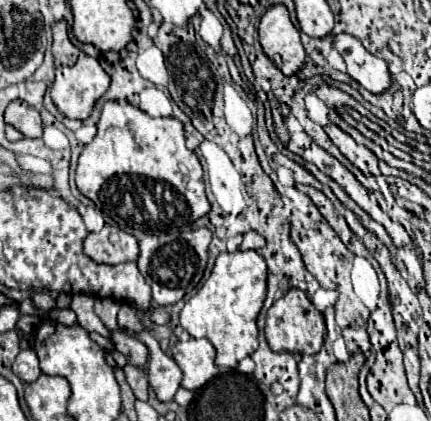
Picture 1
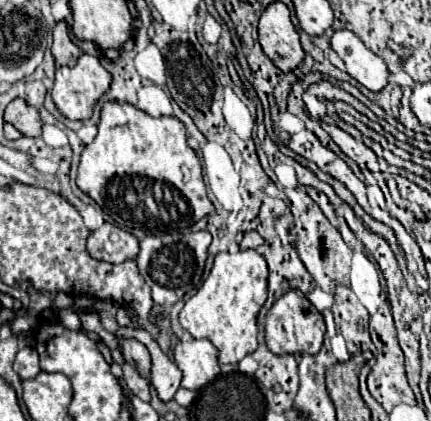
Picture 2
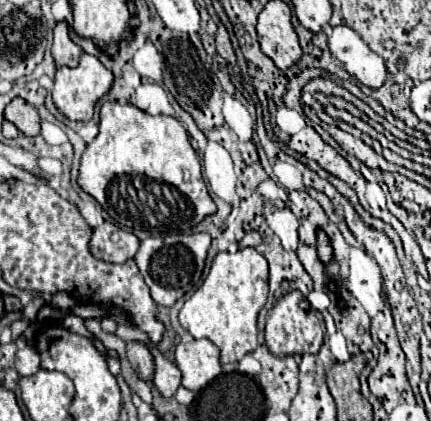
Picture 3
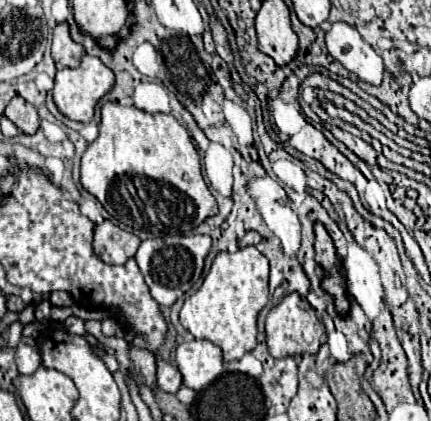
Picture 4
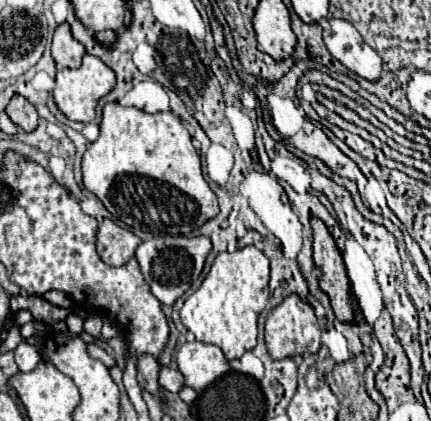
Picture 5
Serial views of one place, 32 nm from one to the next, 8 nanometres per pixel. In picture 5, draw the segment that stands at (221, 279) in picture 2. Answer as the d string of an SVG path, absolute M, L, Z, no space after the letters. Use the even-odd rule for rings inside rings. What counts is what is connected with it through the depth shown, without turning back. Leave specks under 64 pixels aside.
M246 246L232 254L220 252L202 286L184 302L180 310L182 324L196 336L196 340L222 348L228 362L242 358L244 352L256 346L258 314L270 298L268 274L268 258L256 246Z

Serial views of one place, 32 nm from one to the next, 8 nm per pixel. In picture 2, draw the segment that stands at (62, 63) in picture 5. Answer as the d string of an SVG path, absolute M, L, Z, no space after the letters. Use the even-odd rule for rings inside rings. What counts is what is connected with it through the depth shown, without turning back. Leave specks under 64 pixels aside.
M62 20L62 22L56 22L54 30L54 44L52 44L52 56L56 60L58 66L72 66L76 64L78 56L82 54L82 50L72 44L70 36L68 36L68 24Z

